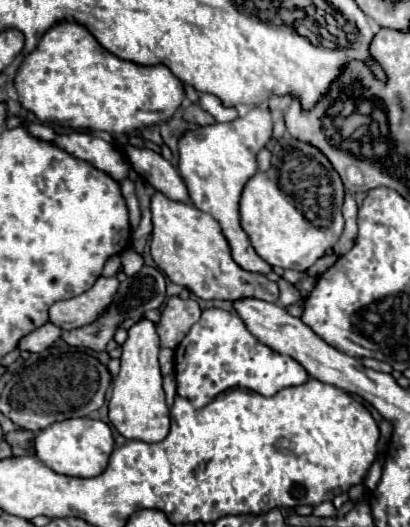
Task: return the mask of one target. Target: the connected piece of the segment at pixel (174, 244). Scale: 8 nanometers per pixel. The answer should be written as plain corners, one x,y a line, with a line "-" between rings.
158,191
150,199
150,211
152,259
168,275
170,281
190,289
200,299
232,301
238,297
256,297
270,303
278,303
278,285
272,283
266,275
248,273
234,263
220,225
208,213
198,211
192,203
172,201

